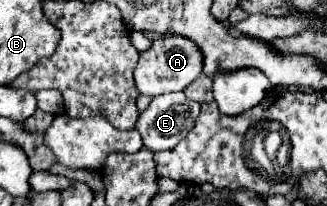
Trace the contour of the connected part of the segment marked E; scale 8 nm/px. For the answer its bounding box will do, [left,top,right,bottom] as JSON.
[137,92,199,152]

